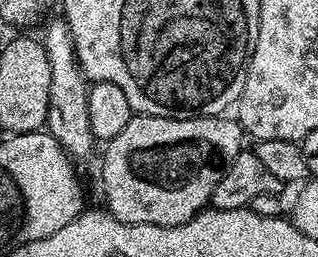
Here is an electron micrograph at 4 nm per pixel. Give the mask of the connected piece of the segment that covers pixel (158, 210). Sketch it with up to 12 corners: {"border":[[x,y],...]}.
{"border":[[134,114],[104,144],[124,223],[174,227],[210,206],[243,149],[233,117]]}

